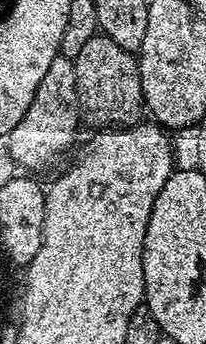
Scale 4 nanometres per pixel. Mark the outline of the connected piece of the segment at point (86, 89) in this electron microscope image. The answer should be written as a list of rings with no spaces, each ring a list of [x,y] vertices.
[[[96,35],[80,47],[80,55],[74,58],[76,67],[76,95],[78,111],[83,122],[98,125],[99,130],[120,129],[137,125],[144,117],[142,99],[142,80],[138,58],[133,53],[124,51],[112,39]]]

